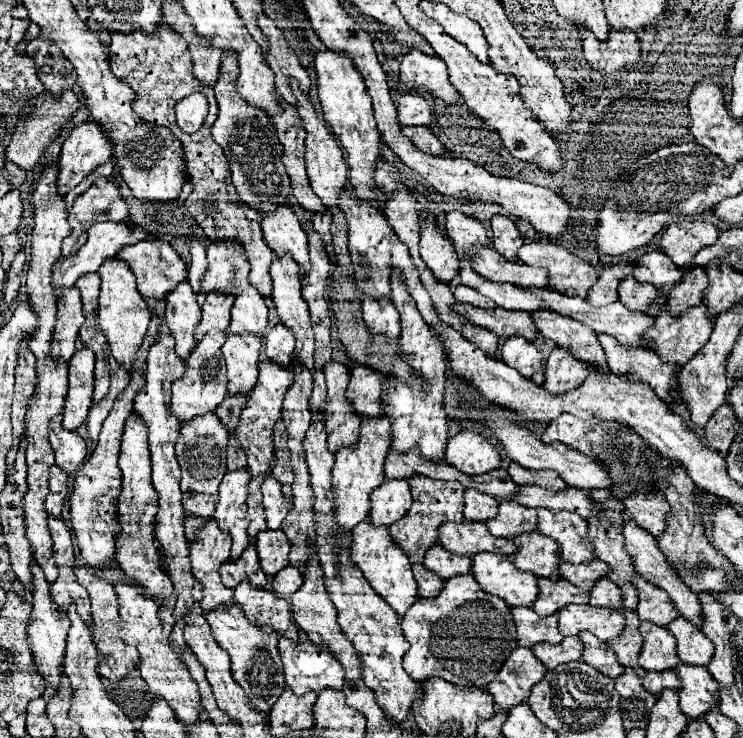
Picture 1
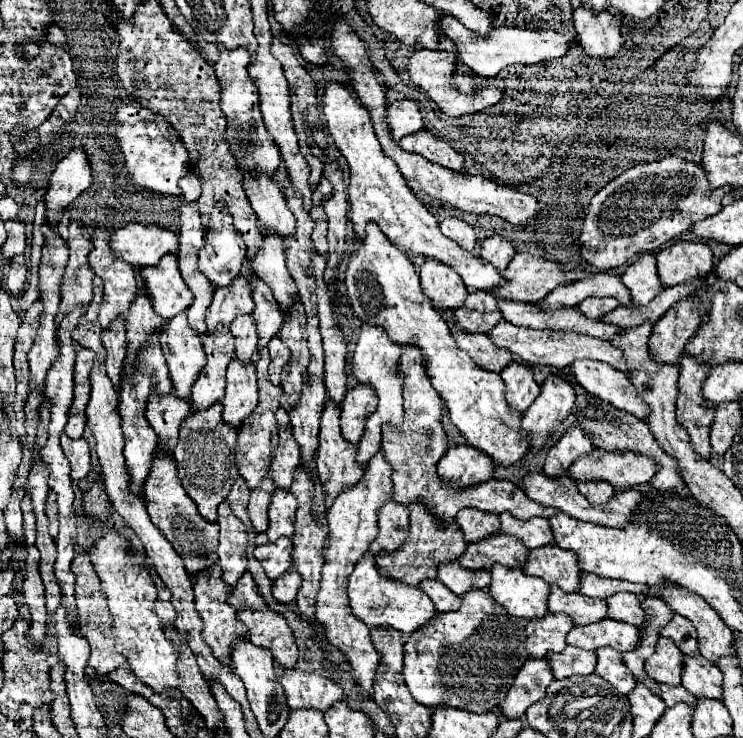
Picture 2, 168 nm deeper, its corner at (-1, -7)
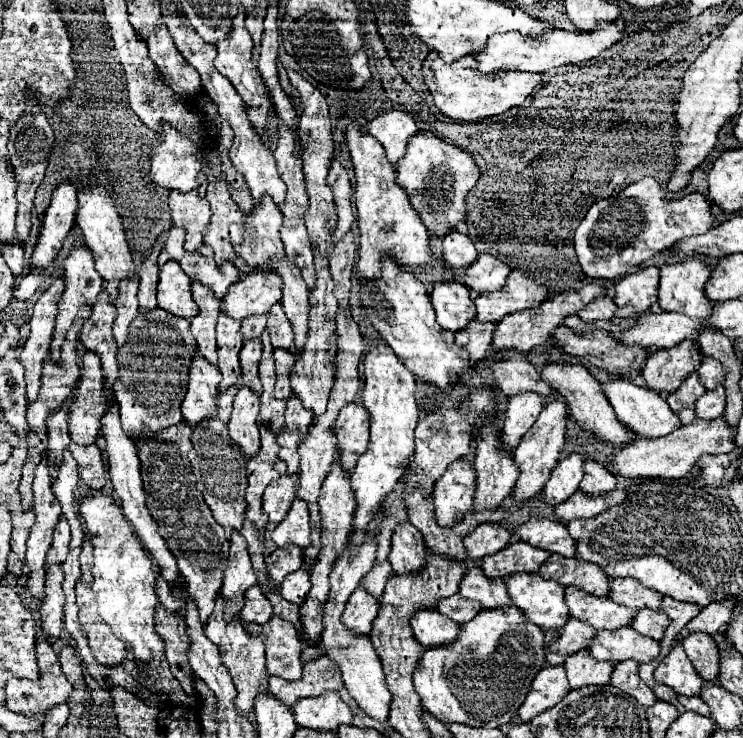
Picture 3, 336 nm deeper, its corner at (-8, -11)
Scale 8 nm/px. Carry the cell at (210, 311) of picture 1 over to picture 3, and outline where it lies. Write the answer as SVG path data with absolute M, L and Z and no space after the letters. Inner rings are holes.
M254 270L240 282L232 284L224 298L222 312L242 320L252 314L268 314L282 300L282 280L276 272Z

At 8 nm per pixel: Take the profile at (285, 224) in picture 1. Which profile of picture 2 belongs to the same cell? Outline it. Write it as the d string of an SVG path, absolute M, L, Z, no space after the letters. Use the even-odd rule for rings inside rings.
M245 176L243 188L261 222L261 228L281 238L295 234L295 216L287 208L285 196L275 180L253 180L251 176Z

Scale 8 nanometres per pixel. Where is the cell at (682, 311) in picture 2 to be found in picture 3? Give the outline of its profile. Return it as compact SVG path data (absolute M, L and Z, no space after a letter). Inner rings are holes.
M692 340L676 348L658 350L648 356L642 368L644 386L664 396L676 392L682 380L688 378L700 364L696 364L696 344Z

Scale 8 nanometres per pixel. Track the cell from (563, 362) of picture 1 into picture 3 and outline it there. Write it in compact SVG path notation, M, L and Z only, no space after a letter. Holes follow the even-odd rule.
M552 400L544 406L538 420L532 424L532 428L524 434L520 446L512 452L512 460L516 462L520 476L512 488L512 496L516 502L526 502L534 498L550 478L550 472L560 460L560 452L564 448L564 432L566 432L566 418L568 418L568 406L564 400Z

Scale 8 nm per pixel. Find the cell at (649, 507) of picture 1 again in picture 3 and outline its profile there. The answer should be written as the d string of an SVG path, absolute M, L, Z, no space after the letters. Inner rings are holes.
M578 490L578 492L574 492L574 496L570 496L564 504L556 506L554 512L556 512L556 516L558 516L564 524L568 524L568 522L574 520L574 518L592 518L592 516L604 512L606 508L612 508L612 506L620 504L620 502L624 500L624 496L626 496L626 492L618 490L618 502L616 502L616 498L614 498L612 494L596 496L596 498L590 496L590 498L588 498L584 492Z

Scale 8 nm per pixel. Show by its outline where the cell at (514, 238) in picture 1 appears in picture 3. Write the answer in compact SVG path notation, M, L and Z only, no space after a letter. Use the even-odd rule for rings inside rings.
M480 254L478 260L464 270L462 282L476 294L496 292L504 286L508 274L510 268L502 260L496 260L496 256L490 254Z

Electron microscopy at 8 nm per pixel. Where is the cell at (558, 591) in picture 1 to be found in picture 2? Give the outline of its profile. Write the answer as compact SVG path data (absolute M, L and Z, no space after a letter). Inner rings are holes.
M551 588L549 612L567 614L575 624L589 624L605 618L607 608L603 600L593 600L577 592L567 594L567 592L561 592L561 588Z

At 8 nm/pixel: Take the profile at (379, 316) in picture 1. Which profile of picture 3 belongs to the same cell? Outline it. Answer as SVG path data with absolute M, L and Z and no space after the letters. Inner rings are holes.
M376 346L364 358L364 392L362 404L370 412L370 444L368 450L358 458L354 472L350 474L352 492L356 496L354 530L350 536L352 544L362 544L366 532L370 530L370 520L384 496L396 486L396 482L406 474L410 458L414 456L414 428L418 422L418 404L414 398L416 380L390 346Z

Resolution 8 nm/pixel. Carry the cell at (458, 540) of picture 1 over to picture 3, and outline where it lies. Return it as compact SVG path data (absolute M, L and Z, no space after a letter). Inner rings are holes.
M526 542L508 544L504 550L486 556L482 560L482 570L488 578L508 578L516 572L538 572L550 554L546 550L534 548Z

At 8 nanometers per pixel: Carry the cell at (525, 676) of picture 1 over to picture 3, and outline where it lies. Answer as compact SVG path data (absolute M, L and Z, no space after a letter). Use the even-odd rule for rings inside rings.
M544 666L536 680L532 682L532 688L524 700L524 704L518 710L518 716L522 722L530 722L534 716L542 714L548 708L554 708L568 692L570 684L566 678L566 672L562 666Z

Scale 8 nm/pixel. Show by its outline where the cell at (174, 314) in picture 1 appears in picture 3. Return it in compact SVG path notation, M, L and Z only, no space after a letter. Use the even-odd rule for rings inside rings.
M196 354L190 368L190 384L182 402L182 416L194 428L202 420L216 416L216 398L220 386L220 370Z

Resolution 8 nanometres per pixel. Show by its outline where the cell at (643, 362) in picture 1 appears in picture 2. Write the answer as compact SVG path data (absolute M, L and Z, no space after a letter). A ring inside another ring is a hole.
M501 320L499 324L495 324L491 328L491 332L487 332L489 340L493 340L495 346L499 348L507 348L511 350L515 356L519 356L523 362L527 364L545 364L545 366L553 366L557 370L569 366L575 358L591 358L591 360L599 360L599 362L607 362L609 366L625 372L629 376L623 352L613 346L607 340L601 338L593 338L593 336L585 336L585 334L575 334L575 332L565 332L565 330L537 330L537 328L523 328L523 326L515 326L507 320Z

